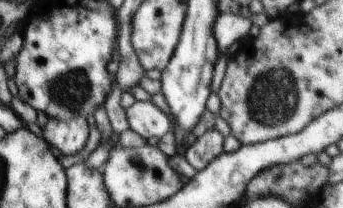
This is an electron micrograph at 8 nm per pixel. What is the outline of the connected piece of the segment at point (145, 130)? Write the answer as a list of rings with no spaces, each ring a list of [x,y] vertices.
[[[136,101],[126,109],[126,116],[129,127],[146,140],[149,137],[161,139],[172,126],[169,117],[149,101]]]

